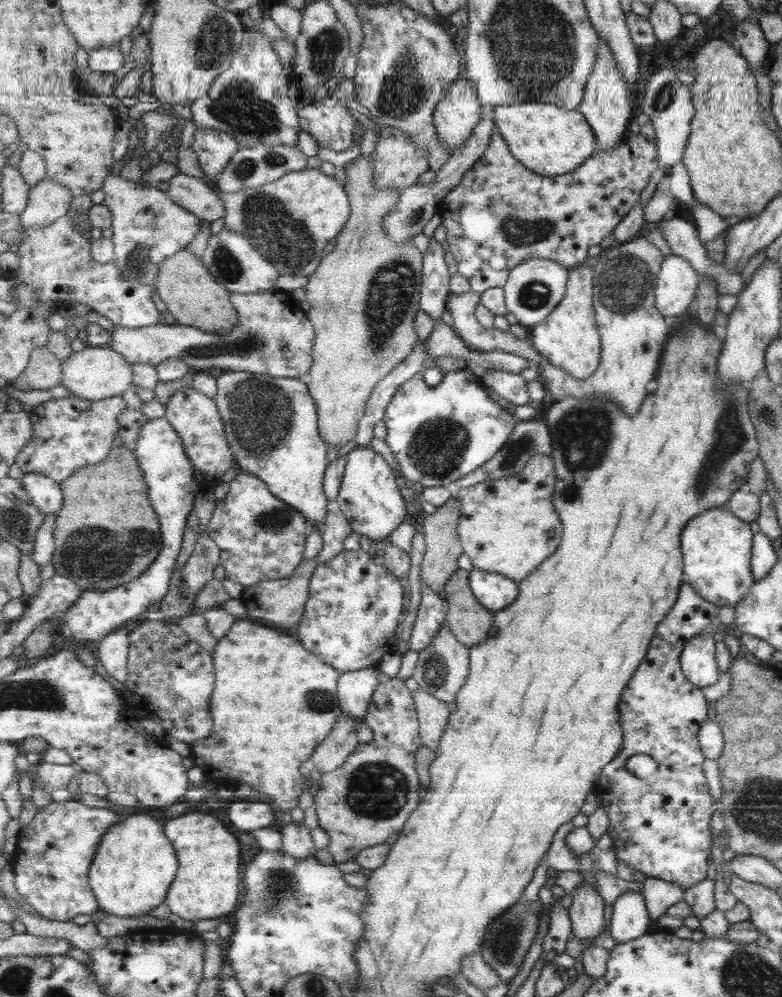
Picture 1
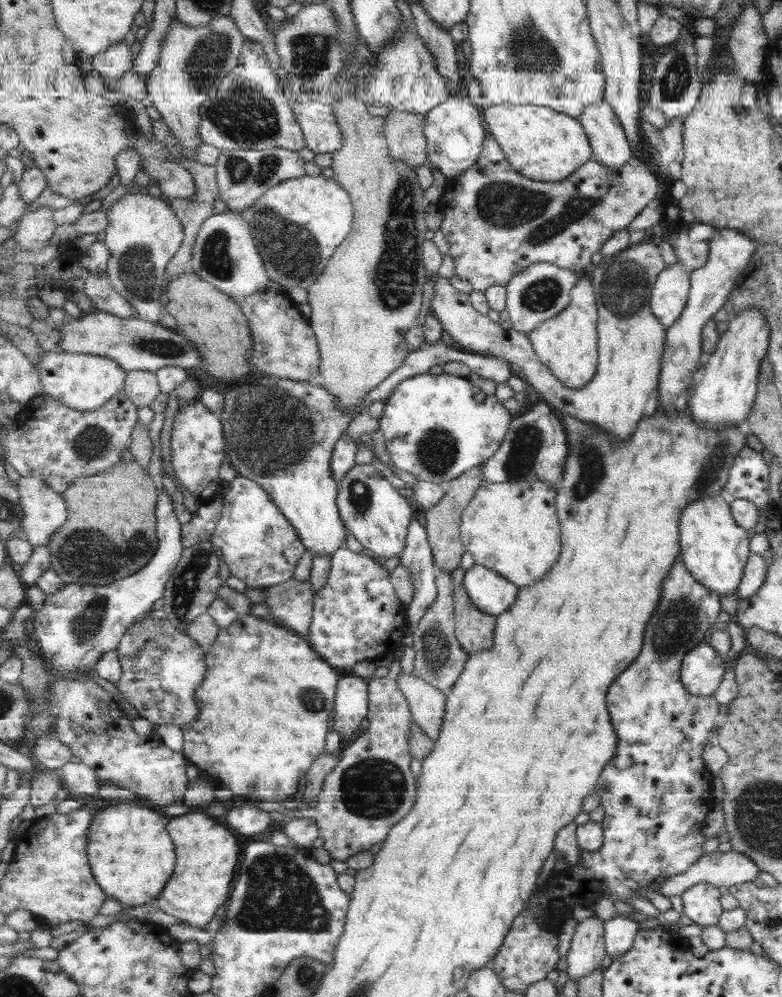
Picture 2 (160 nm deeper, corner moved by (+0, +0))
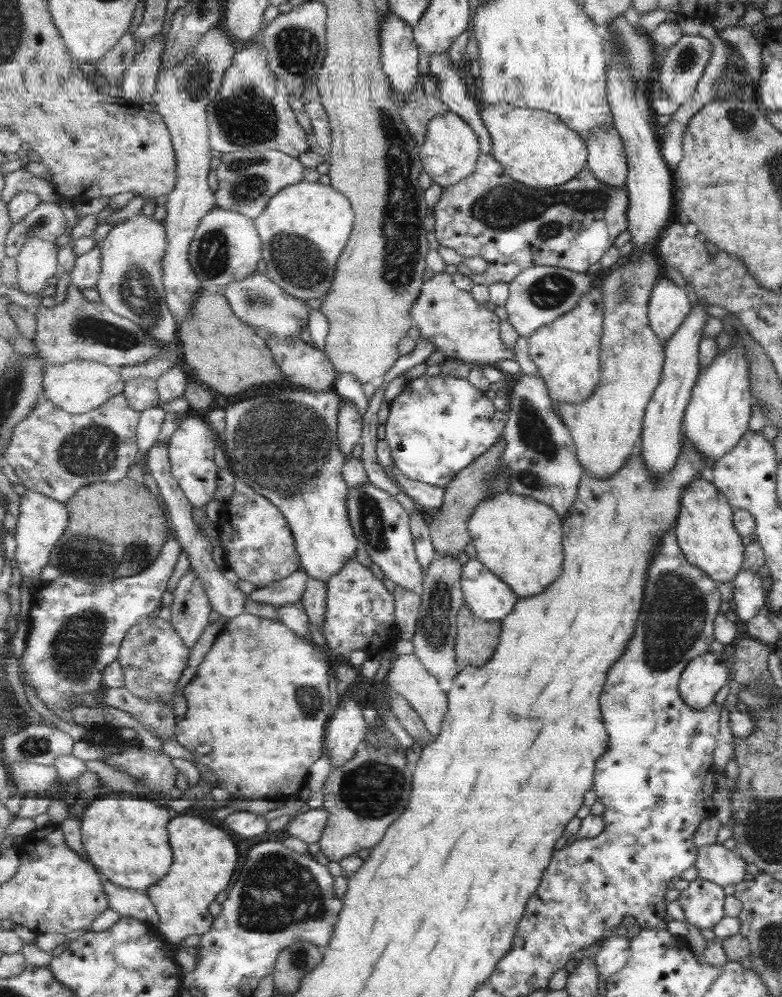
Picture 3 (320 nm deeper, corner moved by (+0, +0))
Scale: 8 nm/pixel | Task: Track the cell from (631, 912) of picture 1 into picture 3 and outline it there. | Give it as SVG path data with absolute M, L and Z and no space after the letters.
M612 933L607 938L603 940L600 951L596 953L597 971L604 981L611 979L625 967L629 961L631 950L631 940L625 935Z

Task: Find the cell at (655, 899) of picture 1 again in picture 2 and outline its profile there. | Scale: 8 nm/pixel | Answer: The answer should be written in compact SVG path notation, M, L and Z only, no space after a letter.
M735 850L705 853L691 869L681 875L668 877L661 883L659 891L666 897L682 896L696 884L708 882L713 886L731 887L755 879L760 872L759 866Z

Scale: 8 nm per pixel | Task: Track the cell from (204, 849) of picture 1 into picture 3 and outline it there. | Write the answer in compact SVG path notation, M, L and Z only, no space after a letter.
M177 814L172 820L168 826L175 854L172 868L146 893L160 916L160 924L156 928L164 934L169 945L176 946L187 936L200 936L212 929L215 918L209 912L209 906L221 892L227 892L230 888L239 862L239 850L225 830L205 822L203 818Z

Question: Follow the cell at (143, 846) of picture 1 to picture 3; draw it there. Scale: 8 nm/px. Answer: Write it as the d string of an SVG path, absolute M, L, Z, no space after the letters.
M127 791L112 792L89 803L81 818L82 841L103 878L119 886L147 892L172 868L173 849L168 831L171 814L163 805Z

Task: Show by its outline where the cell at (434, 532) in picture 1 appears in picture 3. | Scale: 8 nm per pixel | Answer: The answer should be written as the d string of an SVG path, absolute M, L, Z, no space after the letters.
M504 439L496 442L487 453L475 458L467 469L463 469L456 479L444 488L443 506L434 514L432 522L429 524L433 545L442 556L457 558L461 552L464 552L465 546L471 543L469 519L473 517L475 507L479 505L479 502L483 502L489 497L495 497L499 493L511 491L510 472L502 459L507 445L508 442Z

